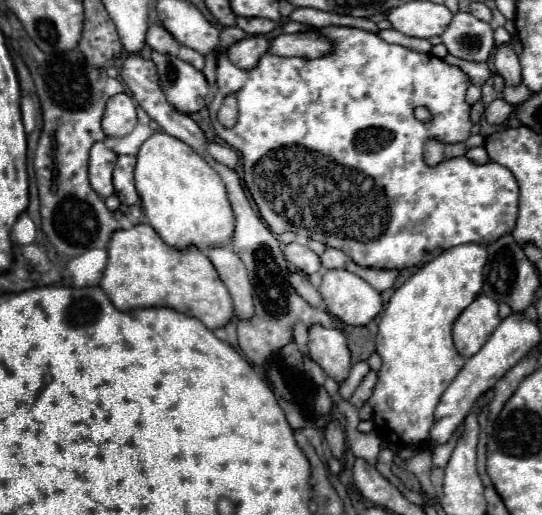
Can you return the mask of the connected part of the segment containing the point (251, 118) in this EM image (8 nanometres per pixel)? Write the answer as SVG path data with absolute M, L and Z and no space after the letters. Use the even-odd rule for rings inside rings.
M326 26L318 30L320 34L324 34L330 42L332 42L332 52L314 60L308 58L280 58L274 54L264 54L260 58L260 62L252 68L252 70L242 70L236 68L226 54L218 56L218 94L214 98L214 102L210 104L210 120L214 124L216 134L230 144L232 148L236 148L242 154L242 166L244 166L244 182L248 192L252 194L260 216L264 218L264 222L268 224L268 228L274 234L282 234L282 232L296 232L296 234L304 234L306 238L318 240L328 248L336 248L342 250L344 254L348 254L358 266L368 266L368 268L408 268L414 266L422 260L424 252L438 248L452 248L452 246L460 246L460 244L468 244L468 242L476 242L482 246L488 246L490 242L494 242L496 238L502 238L506 234L510 234L516 226L516 218L518 218L518 184L514 174L506 168L506 166L496 166L492 162L486 164L476 164L472 160L468 160L466 156L460 158L452 158L446 160L442 164L438 164L436 168L428 168L424 164L422 152L424 152L424 144L428 140L438 140L442 144L458 144L464 142L470 134L470 106L466 104L466 88L468 88L468 76L456 68L446 64L444 60L432 56L432 54L418 54L412 52L404 46L398 44L388 44L384 42L378 34L374 32L366 32L360 28L344 28L344 26ZM226 96L236 96L238 100L238 122L232 128L224 128L216 114L222 106L222 100ZM418 106L426 106L432 114L432 122L430 124L422 124L414 118L414 108Z

